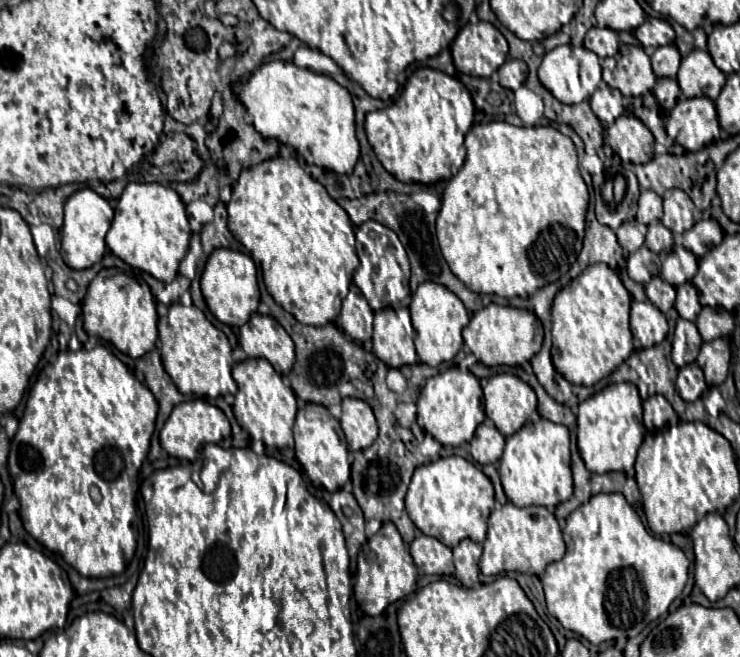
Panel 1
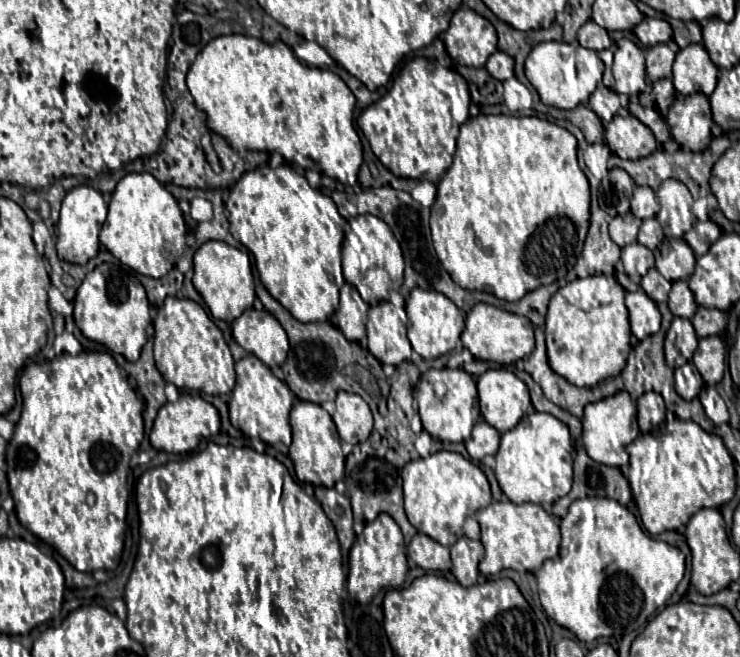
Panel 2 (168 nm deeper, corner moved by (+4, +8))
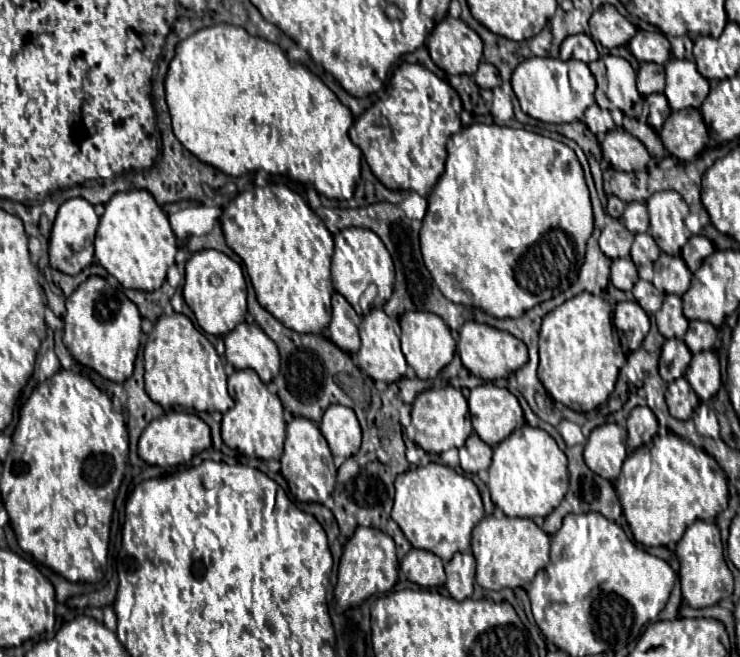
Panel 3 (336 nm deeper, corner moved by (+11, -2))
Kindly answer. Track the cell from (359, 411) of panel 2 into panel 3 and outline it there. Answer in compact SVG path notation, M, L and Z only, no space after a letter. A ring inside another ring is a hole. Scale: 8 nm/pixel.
M333 405L325 411L319 425L323 437L329 443L333 455L351 457L359 451L361 445L361 427L357 415L343 405Z

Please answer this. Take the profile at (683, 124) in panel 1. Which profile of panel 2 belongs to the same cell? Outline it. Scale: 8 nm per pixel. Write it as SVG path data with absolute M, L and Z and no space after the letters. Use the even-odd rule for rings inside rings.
M692 93L688 97L678 95L666 123L676 143L690 147L692 151L704 151L712 139L712 111L704 93Z

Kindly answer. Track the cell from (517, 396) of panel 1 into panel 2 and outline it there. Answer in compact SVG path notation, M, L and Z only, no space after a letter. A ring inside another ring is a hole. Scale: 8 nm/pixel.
M488 369L478 377L482 417L500 433L512 429L532 408L528 387L508 369Z

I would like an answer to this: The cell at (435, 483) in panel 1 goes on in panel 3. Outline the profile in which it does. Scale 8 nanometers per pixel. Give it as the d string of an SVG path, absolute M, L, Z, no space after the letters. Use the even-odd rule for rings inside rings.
M429 463L427 467L409 469L395 479L393 521L401 527L411 547L431 551L445 563L451 561L455 553L471 549L471 531L484 516L481 495L475 483L447 465Z

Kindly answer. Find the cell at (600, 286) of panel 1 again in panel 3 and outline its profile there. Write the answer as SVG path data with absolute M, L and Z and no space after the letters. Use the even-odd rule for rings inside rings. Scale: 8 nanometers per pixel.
M587 291L545 315L539 331L538 353L538 378L547 393L579 413L589 413L607 401L626 362L613 327L613 307L605 299Z

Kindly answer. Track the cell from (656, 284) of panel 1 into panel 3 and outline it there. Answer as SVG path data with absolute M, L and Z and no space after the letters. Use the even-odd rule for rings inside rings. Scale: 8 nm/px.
M639 279L639 281L635 283L633 295L635 295L635 301L637 301L647 313L659 311L659 309L661 309L661 303L663 303L663 297L665 297L665 293L657 291L657 289L653 287L653 283L643 281L643 279Z

